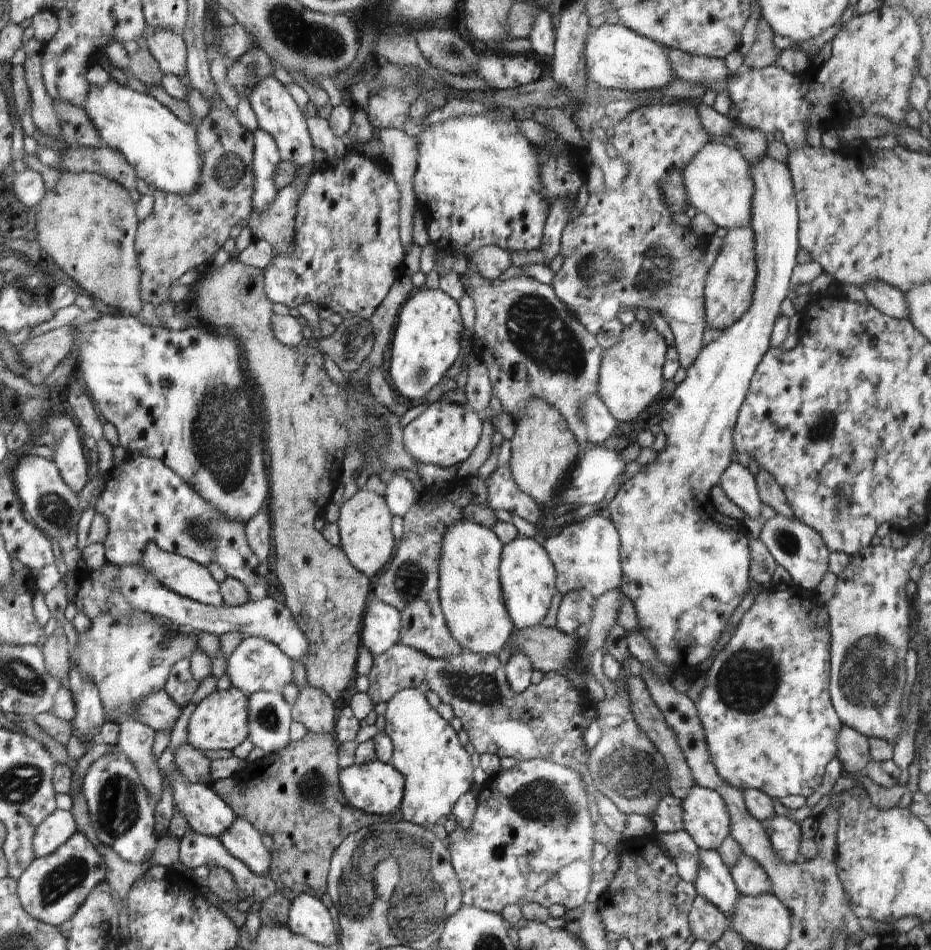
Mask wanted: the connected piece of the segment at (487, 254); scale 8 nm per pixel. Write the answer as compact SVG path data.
M494 245L482 246L474 254L468 256L468 261L474 264L474 268L478 268L486 280L498 279L505 270L512 266L510 252Z

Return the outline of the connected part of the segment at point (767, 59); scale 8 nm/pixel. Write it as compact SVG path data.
M760 18L756 30L756 40L748 54L743 56L746 67L762 69L775 63L780 50L776 49L773 44L774 33L770 24Z

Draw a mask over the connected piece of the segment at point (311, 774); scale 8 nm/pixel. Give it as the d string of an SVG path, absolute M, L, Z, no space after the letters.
M308 731L302 740L290 741L286 748L268 756L268 760L262 758L260 762L248 763L243 770L238 773L234 772L230 778L213 781L210 785L214 792L230 806L237 818L248 820L256 825L258 831L272 838L274 844L269 850L271 866L268 876L274 882L278 892L291 902L300 894L310 894L318 899L326 894L332 856L346 836L374 822L403 821L400 809L394 810L393 814L372 815L354 809L346 801L339 782L338 747L339 744L333 735L318 735Z

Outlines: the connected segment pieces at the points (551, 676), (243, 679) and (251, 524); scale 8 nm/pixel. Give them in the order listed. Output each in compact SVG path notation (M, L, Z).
M398 643L373 659L374 666L368 674L370 688L367 694L375 706L388 702L396 692L406 688L414 688L422 694L436 692L442 703L452 708L454 717L462 721L462 727L477 754L489 753L500 759L512 757L519 761L545 759L578 772L589 796L587 804L594 826L594 840L614 851L621 836L608 828L600 817L596 804L598 791L587 766L590 752L583 740L586 728L597 718L597 702L585 696L570 673L544 673L544 678L538 684L528 686L524 692L514 692L498 655L483 656L463 651L454 658L436 659Z
M245 637L226 660L226 673L233 687L249 697L260 690L282 693L285 686L294 678L294 661L270 640L259 637Z
M265 507L245 523L246 528L244 528L244 532L246 532L248 544L250 544L250 548L256 554L259 564L266 562L270 556L271 532L273 532L271 521L271 510L269 507Z

